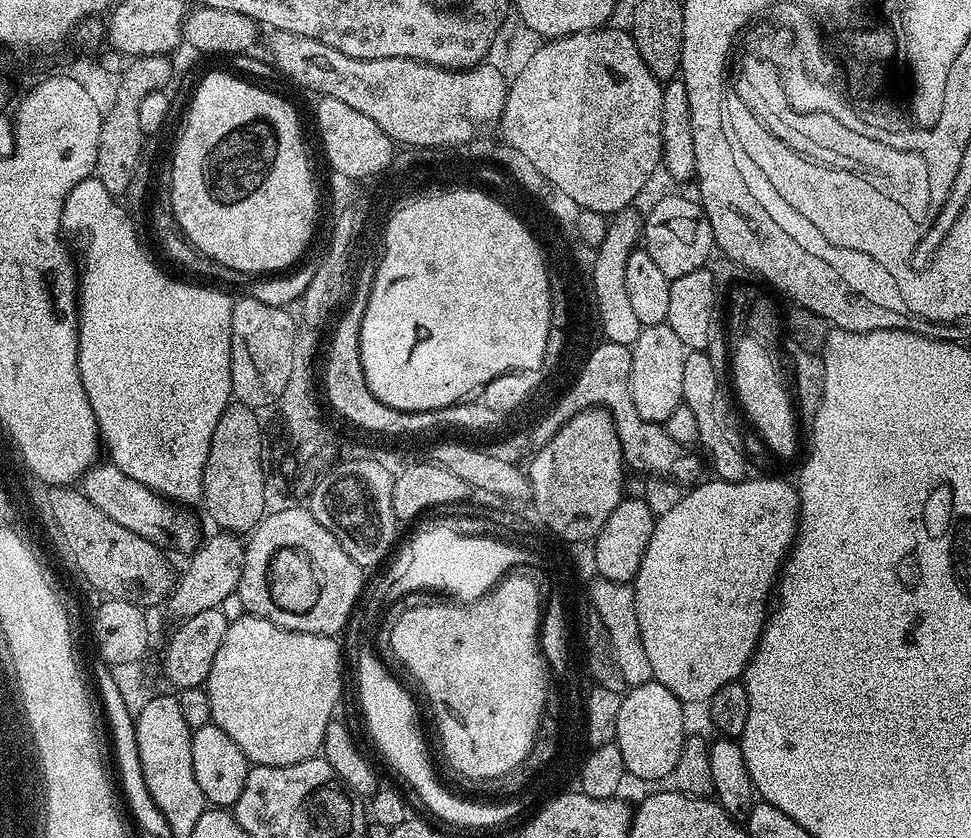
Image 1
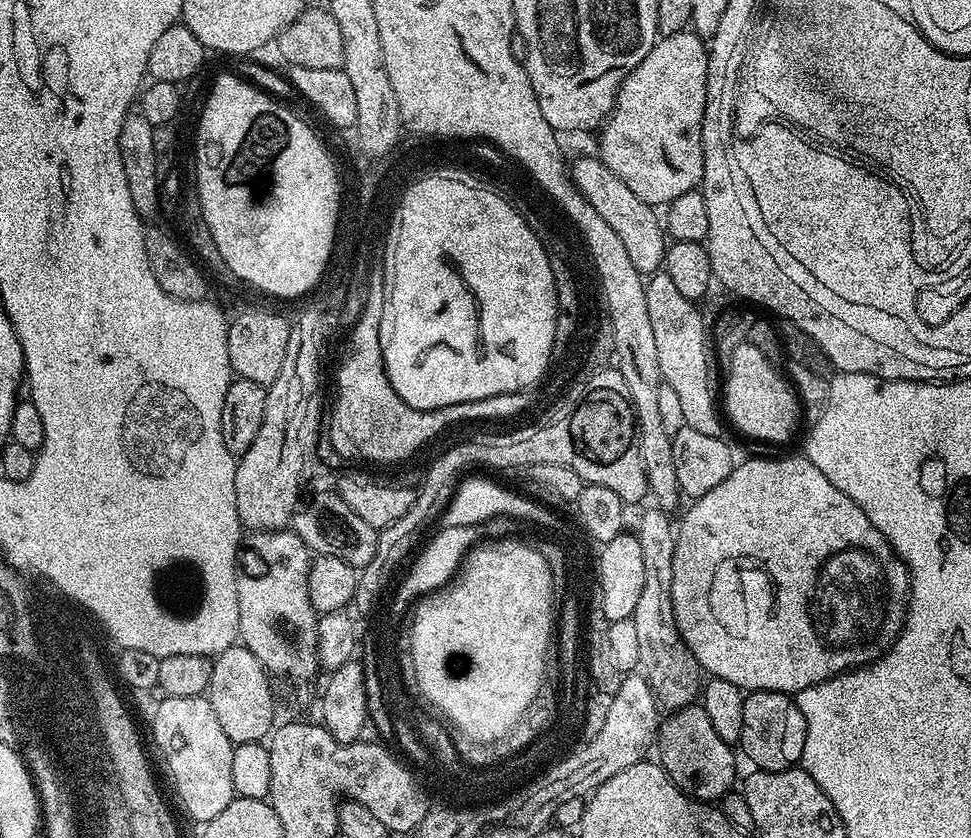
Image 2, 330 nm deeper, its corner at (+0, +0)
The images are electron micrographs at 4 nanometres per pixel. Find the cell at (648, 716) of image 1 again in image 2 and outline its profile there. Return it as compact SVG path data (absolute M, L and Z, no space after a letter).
M693 702L687 708L675 709L663 717L658 728L658 746L659 744L660 767L687 796L694 800L716 802L721 796L733 791L735 784L732 783L736 780L733 745L718 738L710 718L706 718L706 710L699 703Z

